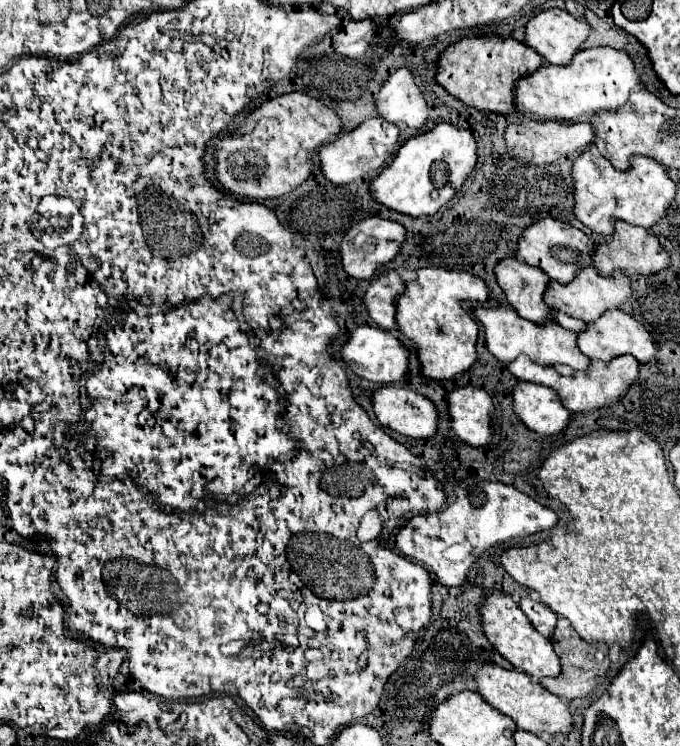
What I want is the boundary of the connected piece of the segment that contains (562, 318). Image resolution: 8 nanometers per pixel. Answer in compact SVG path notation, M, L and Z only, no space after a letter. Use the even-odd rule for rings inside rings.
M554 310L554 321L563 328L572 330L575 333L581 332L586 326L582 320L573 319L559 310Z

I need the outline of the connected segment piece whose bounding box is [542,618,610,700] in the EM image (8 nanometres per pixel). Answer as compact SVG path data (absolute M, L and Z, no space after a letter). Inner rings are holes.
M558 618L558 626L554 630L554 636L550 638L554 644L554 650L558 652L560 660L562 660L562 674L558 678L544 678L542 684L556 696L562 696L566 700L574 700L574 698L584 698L588 696L598 684L600 678L606 676L608 666L610 666L610 658L606 652L602 660L596 658L596 650L600 646L588 646L588 642L584 642L582 638L578 638L578 632L570 626L570 622L566 622L566 618ZM594 648L594 650L592 650Z

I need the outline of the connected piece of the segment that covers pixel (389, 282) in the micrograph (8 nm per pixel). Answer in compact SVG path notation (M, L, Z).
M384 270L372 280L370 288L364 294L364 302L368 306L372 320L380 328L396 328L396 302L404 292L406 284L396 270Z

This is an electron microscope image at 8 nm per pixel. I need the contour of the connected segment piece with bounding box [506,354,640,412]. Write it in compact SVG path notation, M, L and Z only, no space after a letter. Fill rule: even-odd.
M630 354L612 358L608 362L592 362L588 370L572 370L570 366L564 364L554 364L554 366L540 366L530 362L530 358L526 356L518 356L514 362L510 362L506 366L506 370L510 370L518 380L524 382L534 382L534 384L542 384L542 386L550 386L558 392L562 404L570 410L570 412L596 412L596 410L608 410L616 404L622 402L624 394L628 392L630 384L638 378L640 374L640 362L630 358Z

